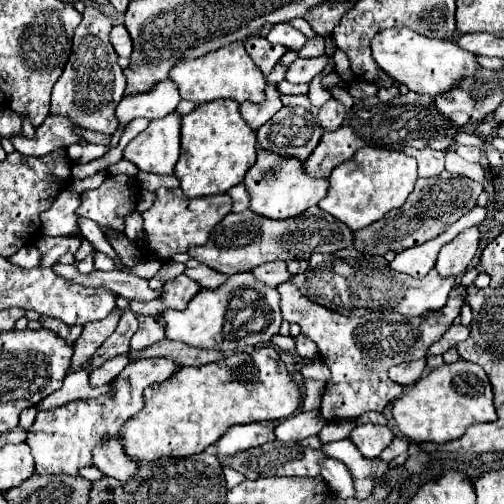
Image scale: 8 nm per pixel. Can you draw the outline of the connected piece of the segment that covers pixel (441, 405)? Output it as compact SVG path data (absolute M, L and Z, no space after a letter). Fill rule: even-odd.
M444 363L442 367L430 371L420 381L416 381L412 387L404 389L402 397L392 405L392 415L406 439L416 443L446 443L462 437L464 431L474 423L496 421L492 385L484 369L476 363Z

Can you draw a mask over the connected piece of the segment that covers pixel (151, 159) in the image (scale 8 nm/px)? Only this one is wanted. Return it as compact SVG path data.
M174 111L164 119L150 121L148 129L136 135L124 149L124 159L140 171L172 175L180 153L180 115Z

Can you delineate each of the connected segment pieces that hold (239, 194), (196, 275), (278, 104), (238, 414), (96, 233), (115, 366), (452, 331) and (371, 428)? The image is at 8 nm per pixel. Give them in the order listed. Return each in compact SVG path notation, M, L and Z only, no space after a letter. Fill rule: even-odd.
M240 183L240 185L232 187L232 189L228 189L228 195L234 199L234 211L238 211L238 209L244 211L244 209L248 207L250 197L248 197L248 191L246 191L244 183Z
M198 265L198 267L194 267L194 269L186 269L184 273L186 273L190 279L196 279L202 287L218 287L218 285L222 285L222 283L228 279L228 275L214 273L214 269L208 269L206 265Z
M266 85L264 89L266 93L266 101L256 105L256 103L242 103L240 105L240 115L242 119L256 131L258 127L262 127L276 111L282 109L282 101L280 101L280 93L276 89L276 85Z
M258 347L250 355L240 353L222 363L184 367L176 377L144 389L144 407L124 423L120 441L132 461L190 457L214 445L232 425L286 419L298 407L300 389L280 361L278 349Z
M79 217L78 223L81 235L94 246L95 250L112 257L116 263L116 269L124 269L120 258L116 255L116 252L100 230L98 224L84 217Z
M128 353L116 355L116 357L104 361L100 367L96 367L96 369L90 373L90 385L92 385L92 387L98 387L98 385L106 385L106 383L114 381L116 375L118 375L128 363L130 363Z
M452 325L452 327L444 333L444 337L442 337L440 341L436 341L436 343L428 349L426 357L446 353L450 347L454 347L454 345L458 345L460 341L468 339L468 335L470 335L470 329L468 329L468 327L464 327L464 325Z
M358 425L350 433L350 441L364 457L378 457L392 443L392 437L390 427L384 425Z

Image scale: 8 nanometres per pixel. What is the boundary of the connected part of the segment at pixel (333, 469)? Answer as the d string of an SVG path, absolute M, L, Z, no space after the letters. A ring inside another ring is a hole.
M324 459L320 461L320 475L326 479L326 483L330 485L330 489L342 497L342 499L350 499L354 497L354 487L352 487L352 477L346 469L344 463L336 461L336 459Z

